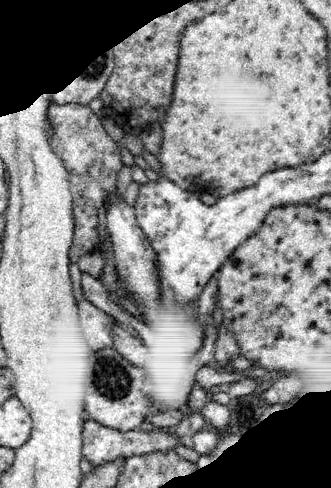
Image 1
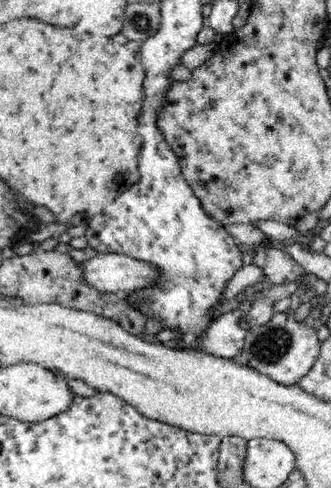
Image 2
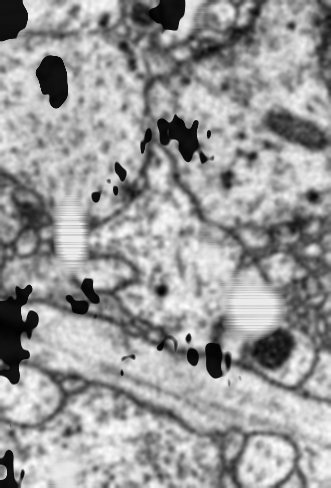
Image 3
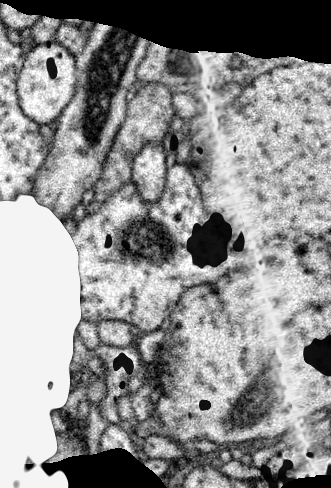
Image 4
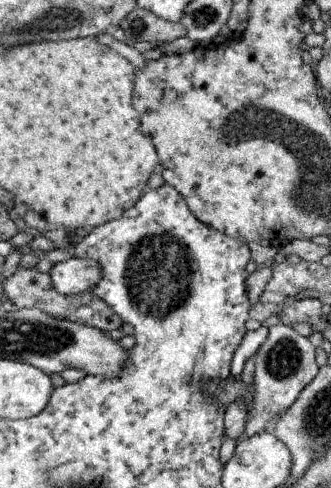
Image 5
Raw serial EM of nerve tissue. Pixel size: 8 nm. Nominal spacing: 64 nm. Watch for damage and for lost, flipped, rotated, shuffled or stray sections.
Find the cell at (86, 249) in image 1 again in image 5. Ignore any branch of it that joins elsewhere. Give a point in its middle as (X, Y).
(26, 289)

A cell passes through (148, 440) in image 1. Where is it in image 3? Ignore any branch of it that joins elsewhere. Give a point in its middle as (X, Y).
(327, 383)

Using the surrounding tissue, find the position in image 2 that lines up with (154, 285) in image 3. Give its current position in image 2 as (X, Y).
(155, 285)

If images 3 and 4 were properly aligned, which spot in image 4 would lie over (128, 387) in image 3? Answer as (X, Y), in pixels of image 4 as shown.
(30, 187)

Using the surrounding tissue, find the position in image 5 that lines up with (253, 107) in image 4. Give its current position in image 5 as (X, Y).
(23, 175)

